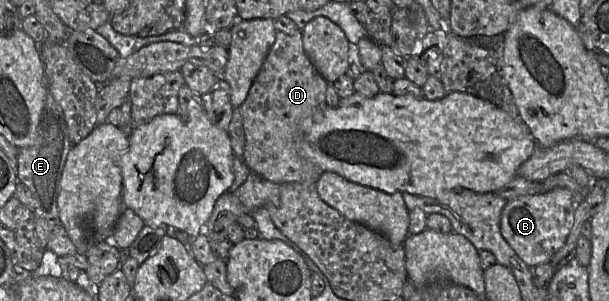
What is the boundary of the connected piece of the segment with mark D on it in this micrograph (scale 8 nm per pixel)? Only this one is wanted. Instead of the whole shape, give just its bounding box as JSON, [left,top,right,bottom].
[238,29,328,184]

